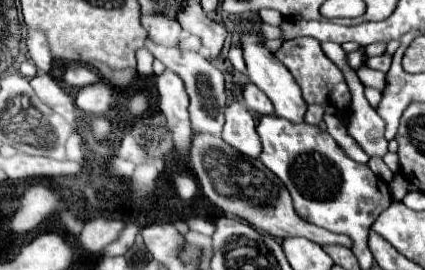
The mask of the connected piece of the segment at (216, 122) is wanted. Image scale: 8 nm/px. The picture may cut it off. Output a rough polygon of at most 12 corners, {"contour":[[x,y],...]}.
{"contour":[[156,42],[146,48],[176,72],[194,132],[220,134],[226,88],[202,54]]}

